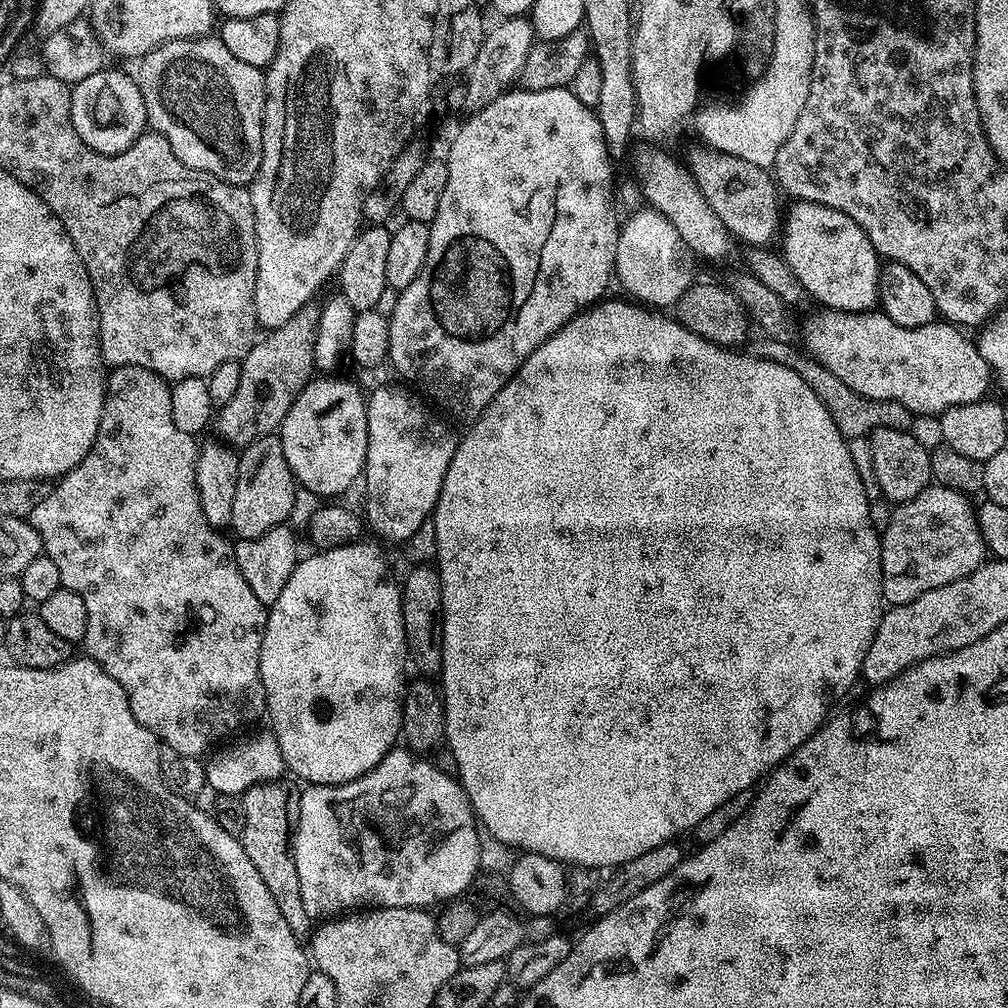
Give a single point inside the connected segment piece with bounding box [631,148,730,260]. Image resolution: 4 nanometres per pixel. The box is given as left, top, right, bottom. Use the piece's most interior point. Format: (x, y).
(670, 189)

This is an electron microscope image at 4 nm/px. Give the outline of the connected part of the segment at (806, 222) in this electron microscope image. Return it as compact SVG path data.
M797 200L789 205L782 220L782 255L805 293L820 303L817 305L833 312L873 311L880 295L882 260L862 226L854 218L846 218L846 214L818 202Z

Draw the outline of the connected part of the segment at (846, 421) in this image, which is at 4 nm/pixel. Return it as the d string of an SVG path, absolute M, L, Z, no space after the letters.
M765 336L759 339L750 348L751 355L759 357L761 360L778 362L779 365L787 366L794 370L800 378L818 395L818 398L830 410L830 416L834 424L845 439L854 440L861 436L869 435L873 429L881 427L894 429L909 429L913 413L910 413L906 406L901 403L890 400L876 401L868 400L850 390L846 382L835 377L834 373L827 370L821 363L804 353L797 345L793 343L782 342L778 339L770 339Z

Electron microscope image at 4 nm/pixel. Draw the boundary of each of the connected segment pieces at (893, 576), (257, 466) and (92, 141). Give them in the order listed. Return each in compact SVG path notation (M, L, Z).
M933 482L922 490L922 494L893 507L890 526L886 526L880 538L882 590L889 605L909 604L914 598L926 594L926 590L938 590L938 586L966 578L985 563L986 549L978 512L968 500L971 499L965 493L943 488L941 484Z
M273 434L270 436L260 436L254 442L243 445L242 451L239 453L240 461L238 462L238 486L234 486L234 510L232 511L232 522L230 525L231 531L236 531L235 534L241 540L249 540L250 538L258 538L262 534L266 534L266 530L270 530L274 526L285 523L289 518L288 515L292 512L292 507L296 504L296 492L298 493L298 485L296 476L290 470L290 462L286 462L286 454L282 450L282 442L279 435Z
M101 70L90 74L90 78L82 78L72 88L70 102L70 114L74 130L78 130L78 138L103 156L113 156L127 150L144 135L148 123L142 90L136 85L135 79L129 73L127 76L124 72L108 71Z

